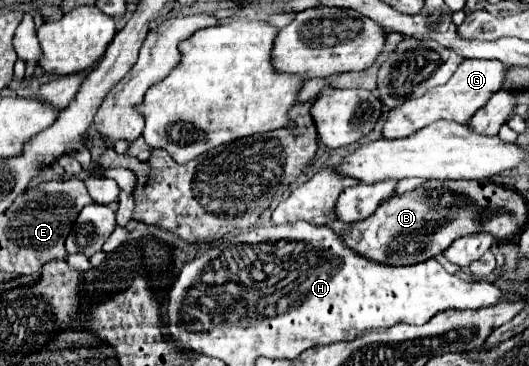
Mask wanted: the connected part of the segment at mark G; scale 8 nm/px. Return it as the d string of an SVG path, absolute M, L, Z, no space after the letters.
M466 59L464 63L458 65L456 73L446 85L430 89L424 97L418 99L408 99L404 105L392 109L388 113L388 119L382 127L382 135L386 139L398 139L398 137L408 137L414 131L440 121L448 119L454 123L468 123L470 117L488 103L488 99L502 87L504 81L504 65L500 61L488 61L488 59Z

